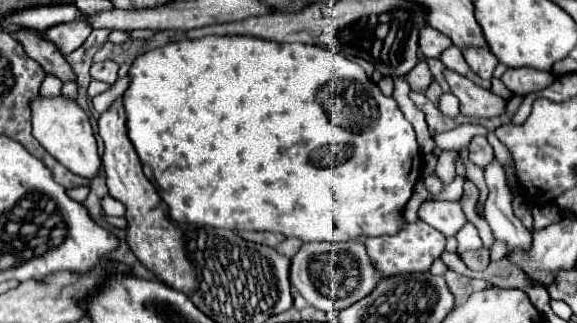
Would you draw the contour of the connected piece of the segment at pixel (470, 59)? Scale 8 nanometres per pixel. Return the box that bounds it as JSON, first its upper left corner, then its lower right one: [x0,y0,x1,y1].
[463,47,497,79]

